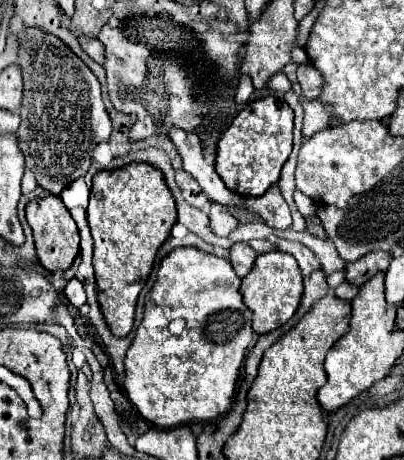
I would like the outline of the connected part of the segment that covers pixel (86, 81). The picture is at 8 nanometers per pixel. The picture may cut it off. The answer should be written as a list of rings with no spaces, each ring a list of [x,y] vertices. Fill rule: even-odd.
[[[37,28],[23,30],[21,46],[19,46],[19,66],[23,70],[23,104],[21,104],[21,126],[17,130],[19,148],[25,156],[25,168],[29,168],[37,184],[53,196],[59,196],[71,182],[85,176],[89,164],[93,160],[93,150],[99,142],[109,140],[111,136],[111,120],[101,100],[101,86],[93,72],[85,68],[79,56],[75,56],[61,40],[51,34],[45,34]]]

